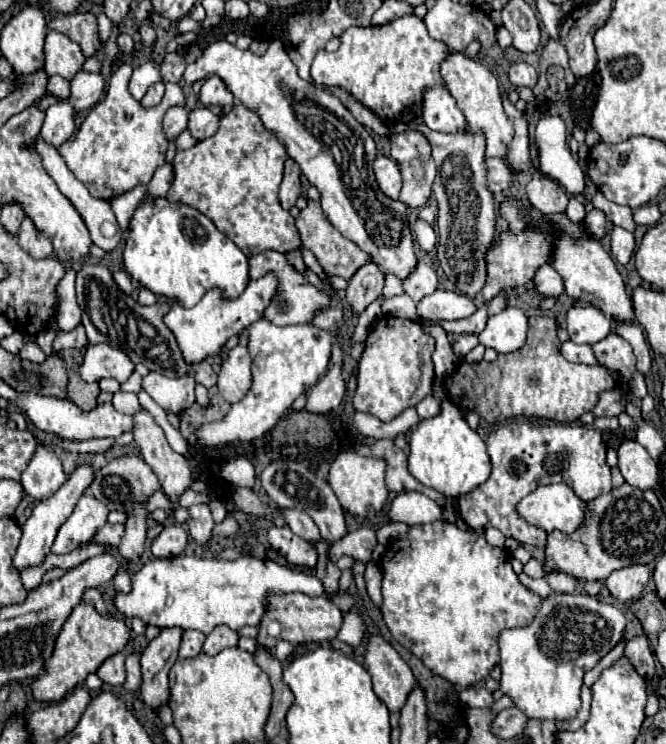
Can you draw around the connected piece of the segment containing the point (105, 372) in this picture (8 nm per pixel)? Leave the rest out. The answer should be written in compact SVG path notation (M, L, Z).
M88 344L84 362L80 364L80 376L86 382L98 382L102 378L114 378L118 382L124 382L128 380L132 370L132 360L124 352L108 344Z

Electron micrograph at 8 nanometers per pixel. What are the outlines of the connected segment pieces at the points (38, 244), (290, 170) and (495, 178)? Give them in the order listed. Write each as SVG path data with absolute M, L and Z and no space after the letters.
M24 220L18 232L18 244L26 250L32 258L48 258L52 254L52 244L46 236L40 236L36 228L32 228L30 220Z
M288 158L284 168L284 180L280 186L280 204L284 210L290 210L300 196L300 166Z
M486 158L486 186L492 194L500 194L508 190L516 182L516 172L512 172L502 160L496 158Z

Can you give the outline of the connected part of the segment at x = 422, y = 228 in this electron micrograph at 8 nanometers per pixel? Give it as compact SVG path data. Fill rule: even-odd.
M416 220L414 236L416 236L416 242L420 244L420 250L424 250L424 252L432 252L438 242L434 228L430 224L424 224L424 220Z

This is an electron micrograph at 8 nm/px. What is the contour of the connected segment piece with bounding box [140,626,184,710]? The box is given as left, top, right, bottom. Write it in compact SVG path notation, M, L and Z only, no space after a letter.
M162 628L160 634L148 642L142 652L142 700L148 708L168 702L168 672L178 658L182 628Z

